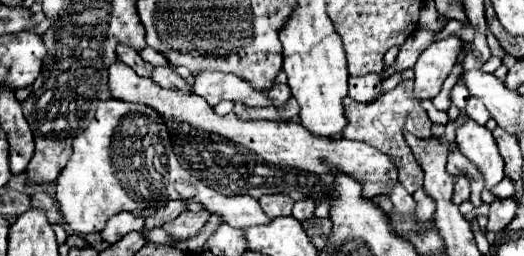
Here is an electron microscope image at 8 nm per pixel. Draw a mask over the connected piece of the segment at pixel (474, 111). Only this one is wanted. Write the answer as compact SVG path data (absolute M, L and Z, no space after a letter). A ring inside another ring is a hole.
M470 99L468 105L466 105L466 113L470 119L474 119L478 125L486 125L486 121L490 119L490 113L488 109L482 105L482 101L478 99Z

